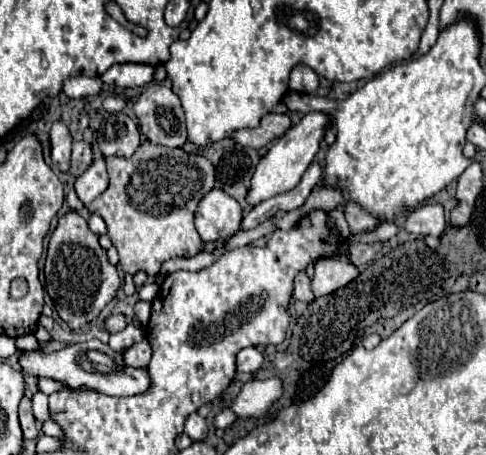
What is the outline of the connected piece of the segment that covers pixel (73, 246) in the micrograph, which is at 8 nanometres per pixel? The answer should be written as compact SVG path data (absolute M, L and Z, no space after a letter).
M71 211L63 215L57 229L51 233L47 261L45 261L45 289L51 295L59 317L71 327L79 329L99 317L101 309L117 295L121 279L117 269L109 265L105 249L101 249L97 235L87 227L87 221Z

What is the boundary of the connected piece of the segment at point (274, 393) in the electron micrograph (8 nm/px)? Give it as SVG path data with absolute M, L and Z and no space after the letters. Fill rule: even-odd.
M251 379L243 385L239 397L229 405L237 417L263 417L269 407L281 397L281 381L271 379Z

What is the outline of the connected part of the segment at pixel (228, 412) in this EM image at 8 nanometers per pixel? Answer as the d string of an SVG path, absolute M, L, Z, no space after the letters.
M223 408L215 417L216 428L225 429L237 419L235 413L230 408Z

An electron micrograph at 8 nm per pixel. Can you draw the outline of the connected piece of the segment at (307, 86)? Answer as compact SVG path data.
M297 65L291 71L289 87L291 87L291 91L313 95L319 89L319 75L311 67L307 67L307 65Z

